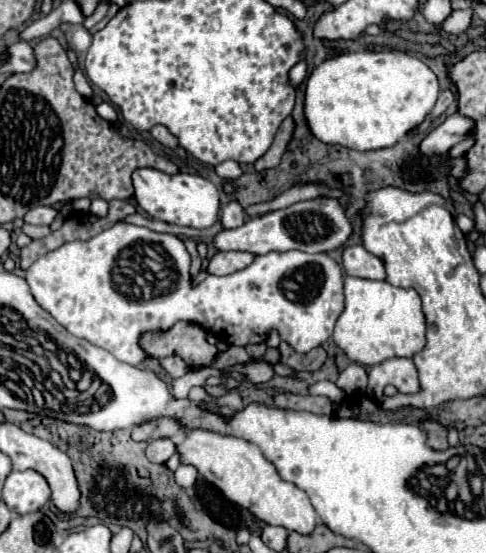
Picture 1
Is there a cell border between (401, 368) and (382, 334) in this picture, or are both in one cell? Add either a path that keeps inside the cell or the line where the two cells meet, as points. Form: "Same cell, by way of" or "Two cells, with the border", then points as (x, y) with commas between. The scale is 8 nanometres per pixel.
Two cells, with the border (368, 368), (370, 366), (376, 365), (377, 363), (381, 363), (381, 361), (385, 361), (385, 359), (392, 359), (393, 357), (412, 358)

